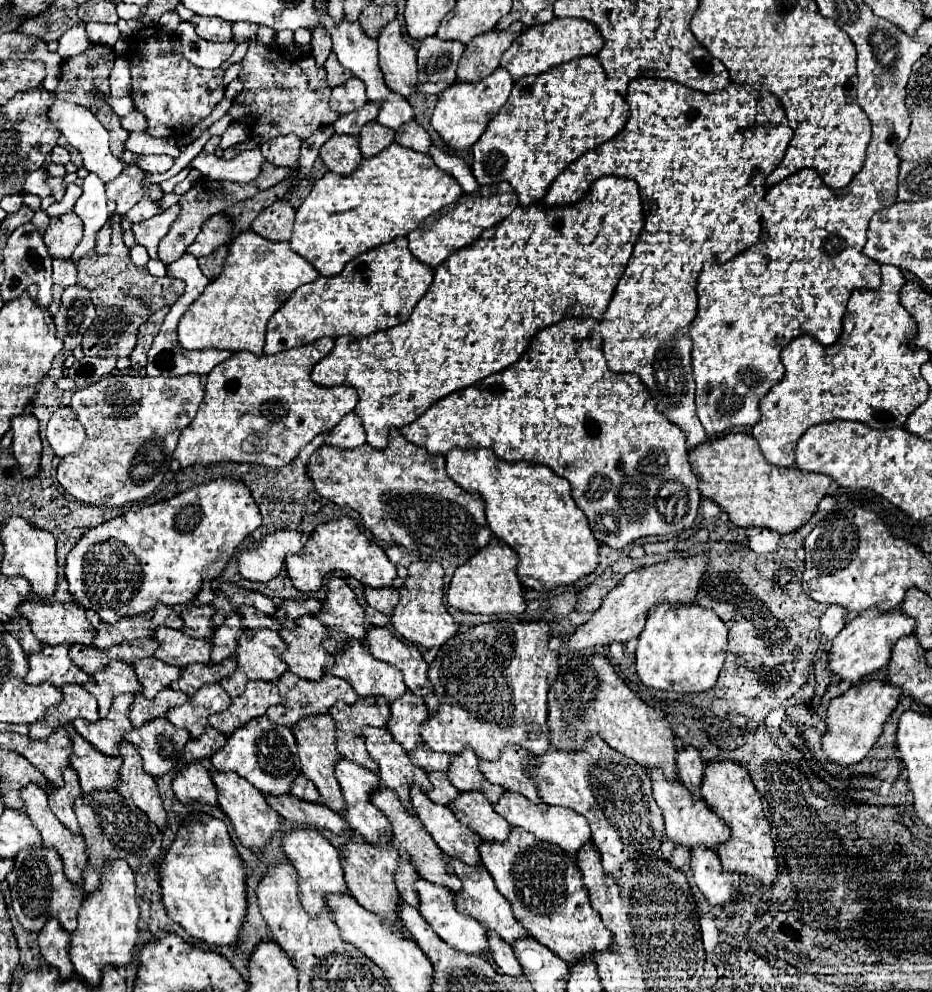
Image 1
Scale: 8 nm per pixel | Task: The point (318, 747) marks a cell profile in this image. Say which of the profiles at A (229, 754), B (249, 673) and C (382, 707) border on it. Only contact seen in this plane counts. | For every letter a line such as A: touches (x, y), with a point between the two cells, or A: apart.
A: touches (296, 750)
B: apart
C: touches (335, 733)

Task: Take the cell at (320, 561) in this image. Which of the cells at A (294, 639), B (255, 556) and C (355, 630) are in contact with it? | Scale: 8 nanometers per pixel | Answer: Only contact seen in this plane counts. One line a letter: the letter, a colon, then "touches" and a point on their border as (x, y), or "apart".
A: apart
B: touches (289, 554)
C: touches (336, 574)

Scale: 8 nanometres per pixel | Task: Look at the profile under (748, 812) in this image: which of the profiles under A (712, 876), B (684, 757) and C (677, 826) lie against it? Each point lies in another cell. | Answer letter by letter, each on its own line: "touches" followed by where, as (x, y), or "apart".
A: touches (722, 863)
B: touches (701, 778)
C: touches (719, 817)

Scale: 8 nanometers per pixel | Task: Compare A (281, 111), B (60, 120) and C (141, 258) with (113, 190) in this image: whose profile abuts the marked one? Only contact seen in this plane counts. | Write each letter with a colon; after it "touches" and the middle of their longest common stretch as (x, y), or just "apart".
A: apart
B: touches (117, 176)
C: apart

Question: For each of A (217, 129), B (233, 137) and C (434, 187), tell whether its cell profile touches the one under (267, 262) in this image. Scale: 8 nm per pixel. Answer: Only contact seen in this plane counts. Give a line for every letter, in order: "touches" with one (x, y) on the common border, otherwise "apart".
A: apart
B: apart
C: touches (303, 257)

